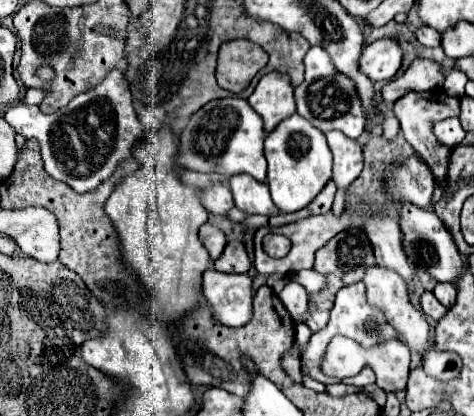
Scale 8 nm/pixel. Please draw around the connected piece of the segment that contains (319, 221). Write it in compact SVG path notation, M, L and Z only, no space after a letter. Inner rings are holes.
M325 213L325 215L315 215L315 217L307 217L307 219L289 223L289 225L283 225L283 227L261 227L255 233L255 259L253 259L253 265L255 265L257 273L261 273L261 275L279 273L279 275L285 275L285 277L291 277L291 273L301 271L301 269L313 269L313 255L315 255L315 251L321 249L329 239L333 239L337 233L341 233L349 225L351 225L351 221L349 221L349 217L345 213L339 219L333 213ZM267 233L279 233L279 235L287 235L291 239L293 247L291 247L291 251L289 251L287 257L283 257L283 259L271 259L261 249L261 239Z

